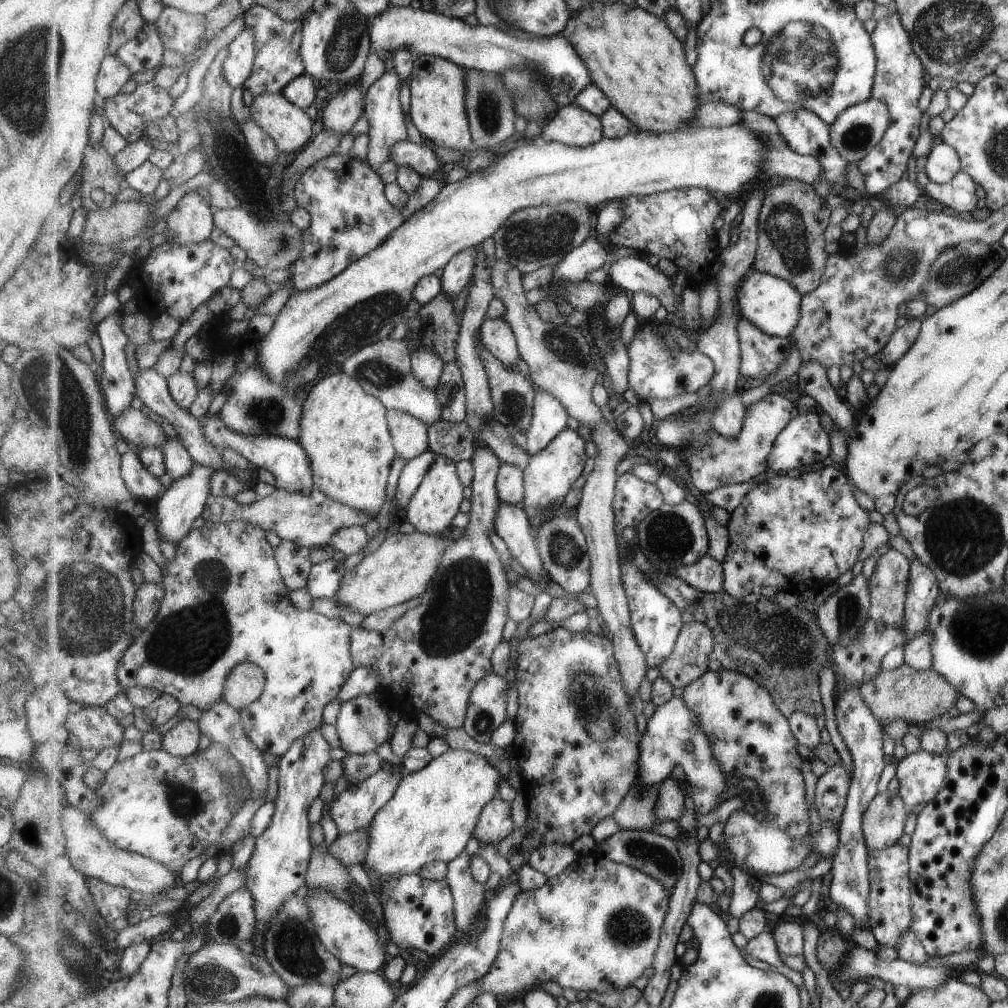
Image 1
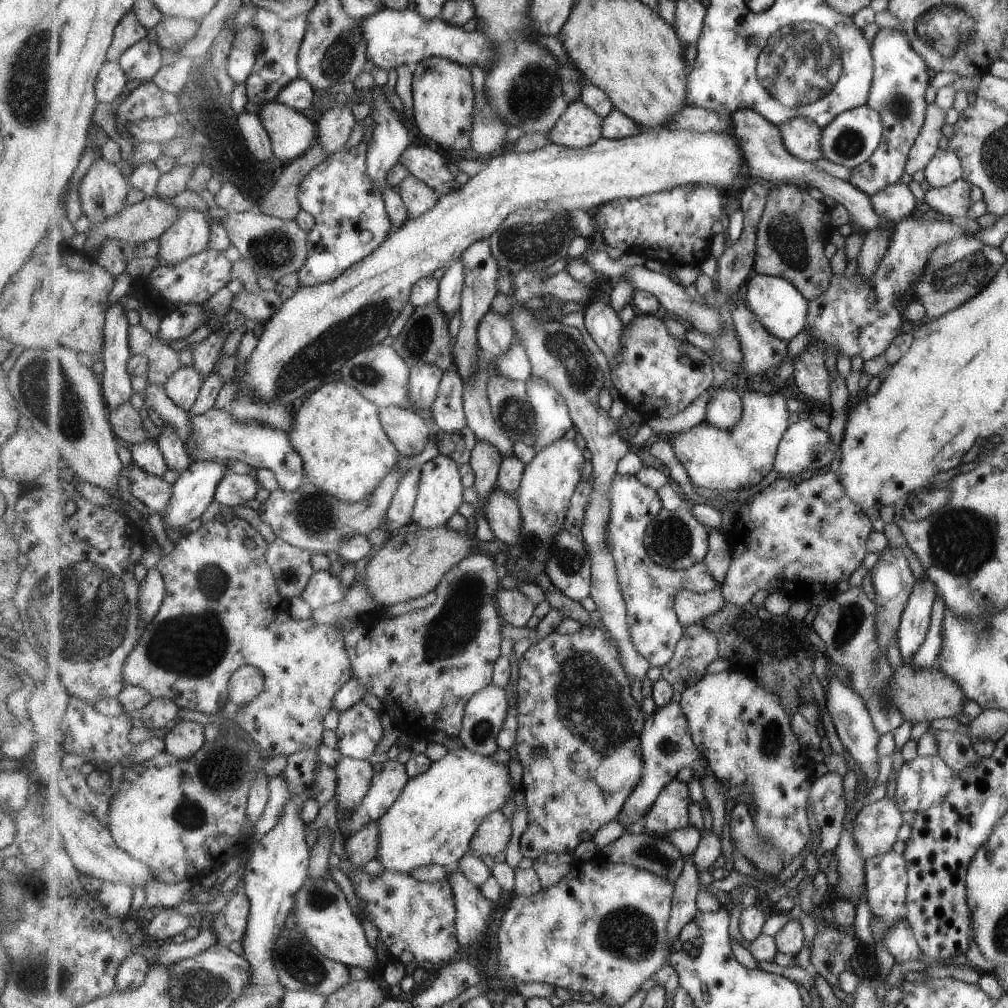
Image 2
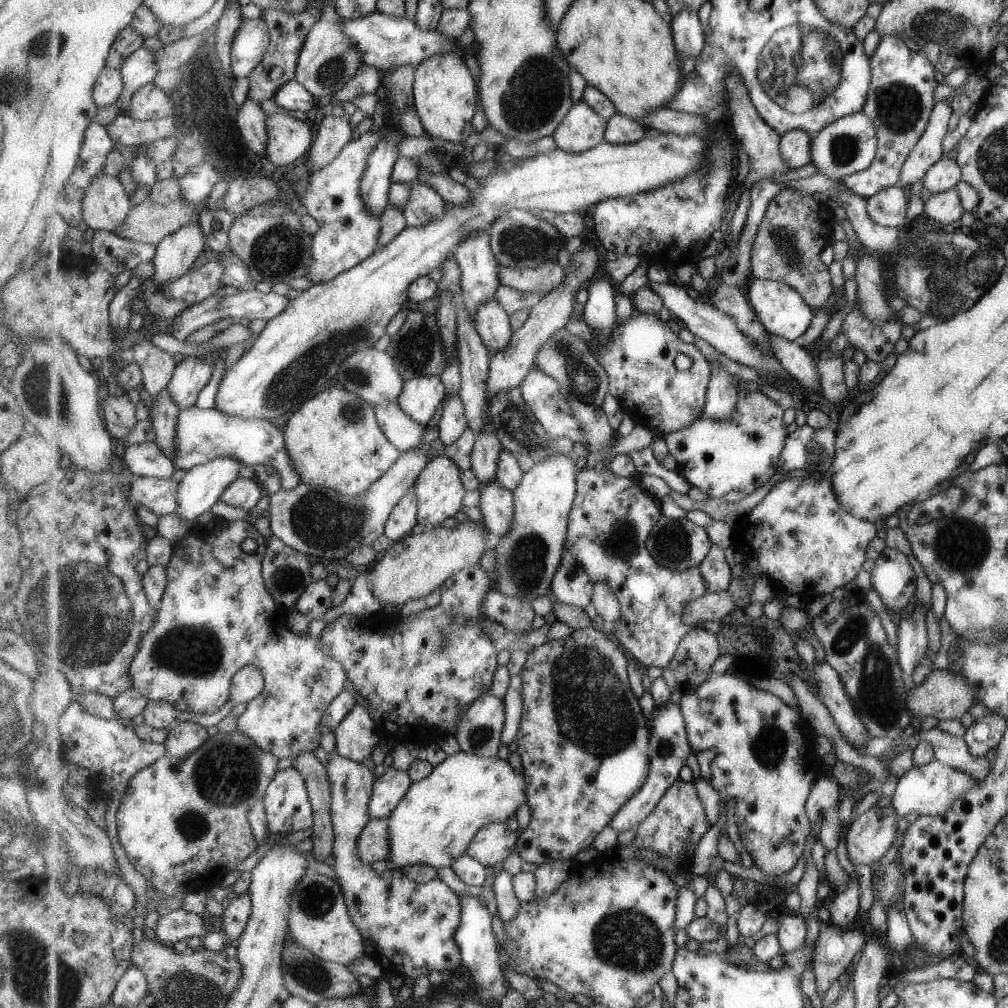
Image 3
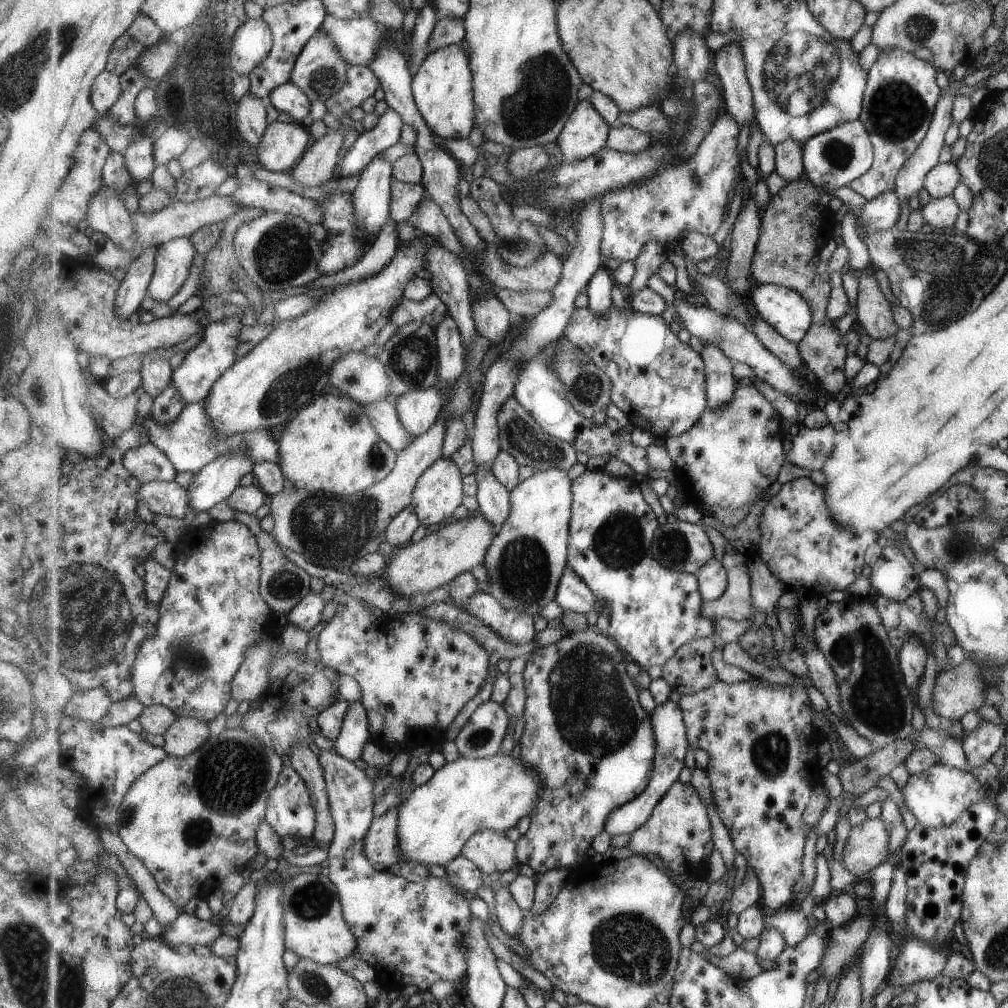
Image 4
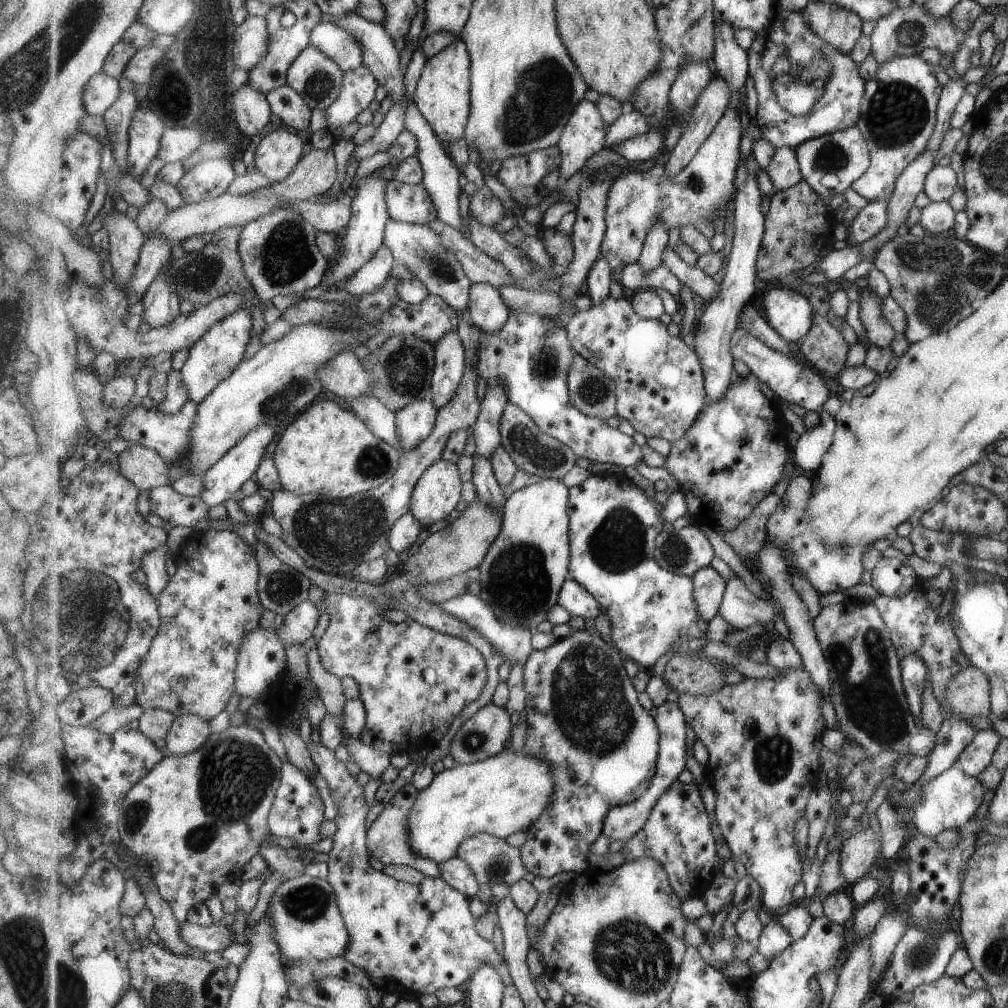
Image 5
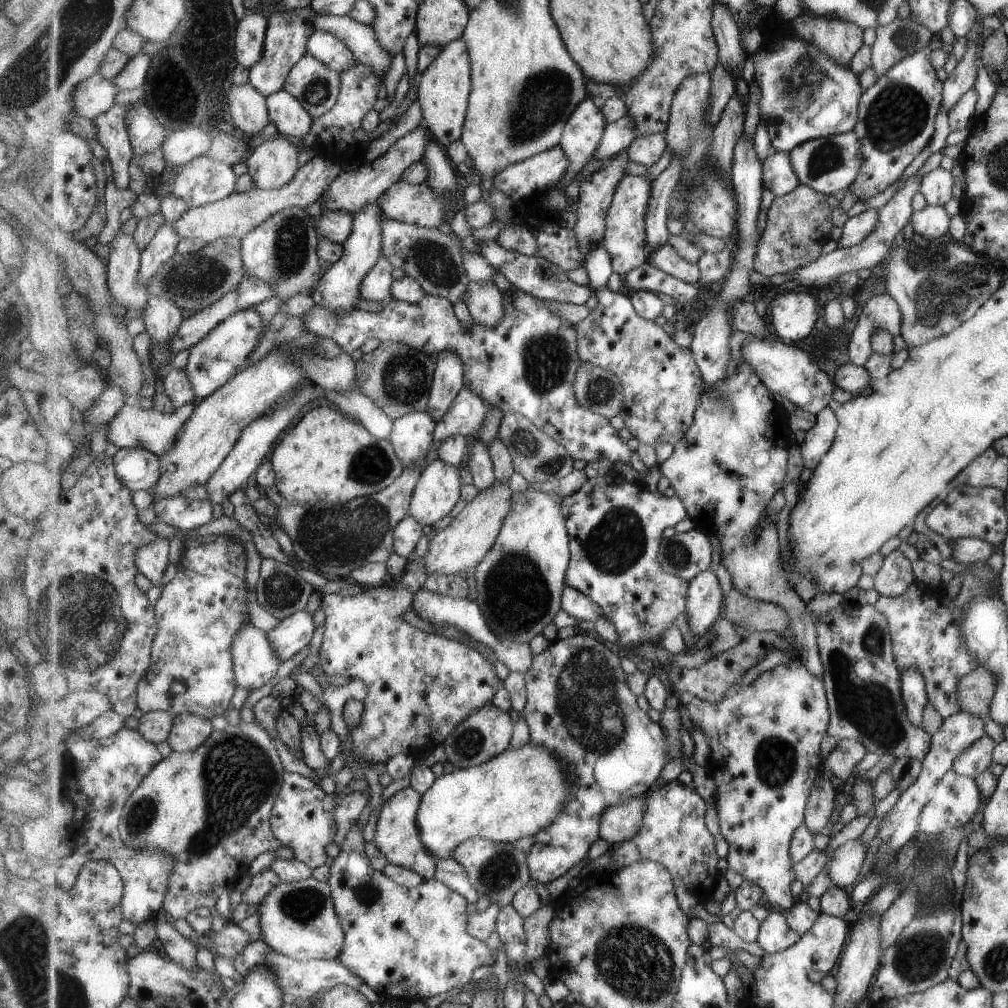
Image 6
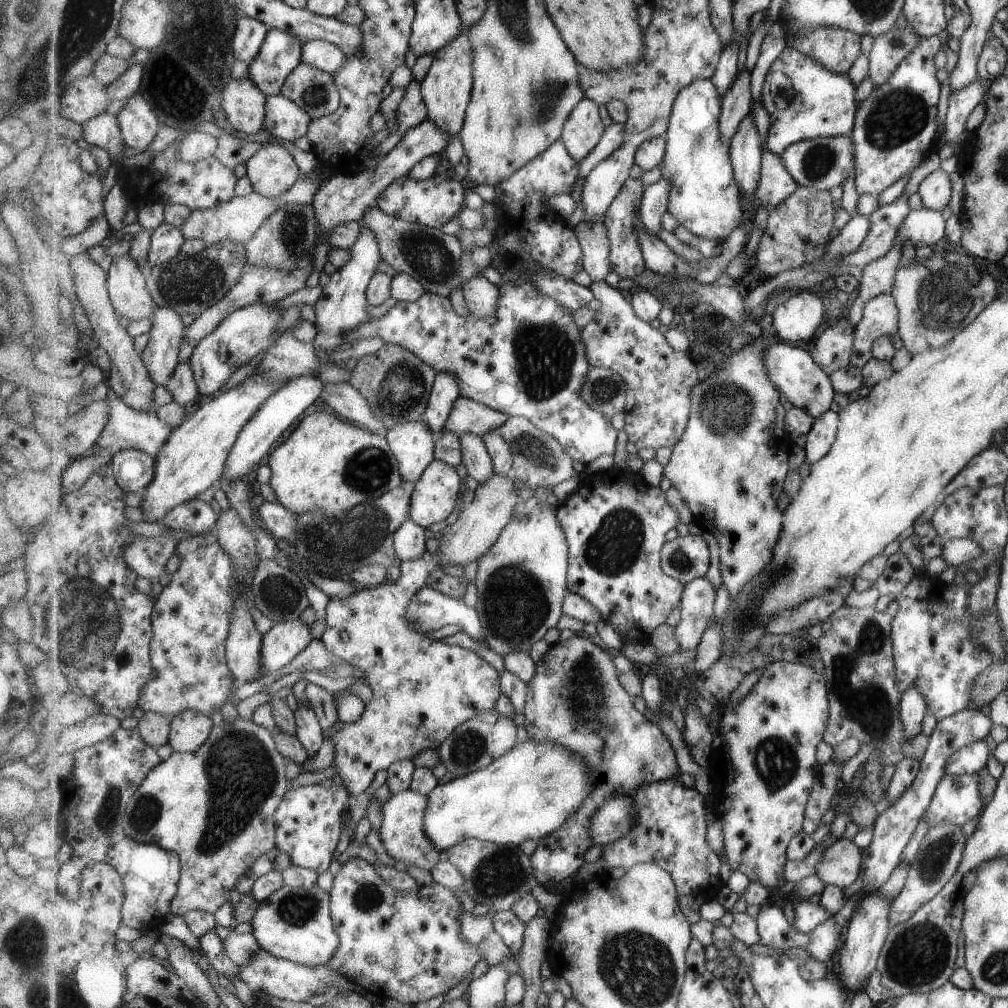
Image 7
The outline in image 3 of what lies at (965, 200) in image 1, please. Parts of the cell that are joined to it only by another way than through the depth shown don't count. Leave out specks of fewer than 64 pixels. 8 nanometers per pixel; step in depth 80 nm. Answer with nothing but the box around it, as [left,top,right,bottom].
[923,187,964,225]

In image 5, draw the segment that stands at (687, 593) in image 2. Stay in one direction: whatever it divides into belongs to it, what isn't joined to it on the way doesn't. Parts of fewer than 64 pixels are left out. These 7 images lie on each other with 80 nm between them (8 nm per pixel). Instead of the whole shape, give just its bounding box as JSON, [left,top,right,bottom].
[719,574,782,630]

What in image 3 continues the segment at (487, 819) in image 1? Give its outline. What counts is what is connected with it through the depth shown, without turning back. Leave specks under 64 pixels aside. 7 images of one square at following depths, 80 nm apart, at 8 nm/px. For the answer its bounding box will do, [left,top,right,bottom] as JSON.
[466,822,520,866]

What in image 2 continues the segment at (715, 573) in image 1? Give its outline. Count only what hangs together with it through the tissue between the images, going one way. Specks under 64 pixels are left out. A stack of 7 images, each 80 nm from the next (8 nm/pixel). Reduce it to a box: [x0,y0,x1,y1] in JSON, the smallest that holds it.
[607,476,717,667]

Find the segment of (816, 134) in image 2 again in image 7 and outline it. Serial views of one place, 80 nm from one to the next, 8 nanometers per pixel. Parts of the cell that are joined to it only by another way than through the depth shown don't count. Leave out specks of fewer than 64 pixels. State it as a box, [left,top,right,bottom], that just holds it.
[755,150,800,209]

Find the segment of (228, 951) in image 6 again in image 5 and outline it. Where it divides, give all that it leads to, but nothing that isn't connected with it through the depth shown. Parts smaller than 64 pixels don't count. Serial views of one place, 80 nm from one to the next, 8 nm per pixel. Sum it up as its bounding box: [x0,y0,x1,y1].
[180,919,235,952]

